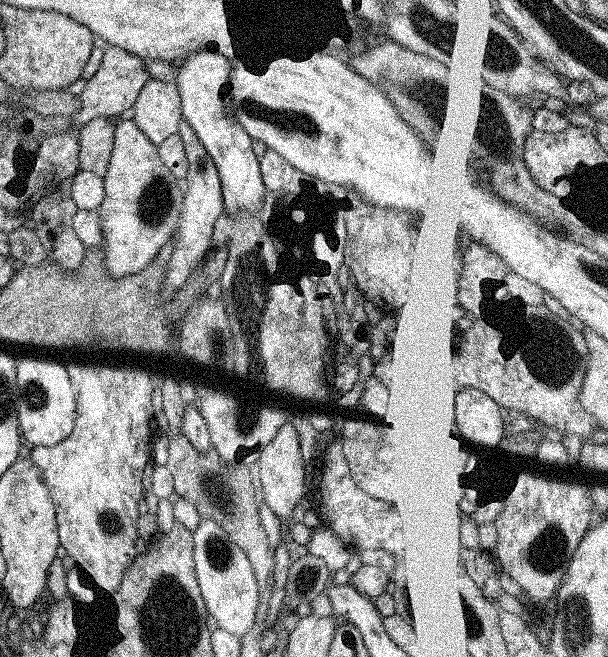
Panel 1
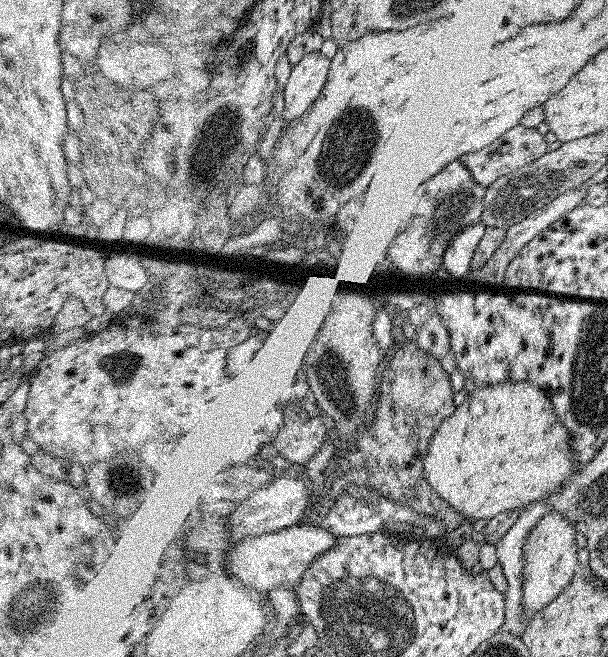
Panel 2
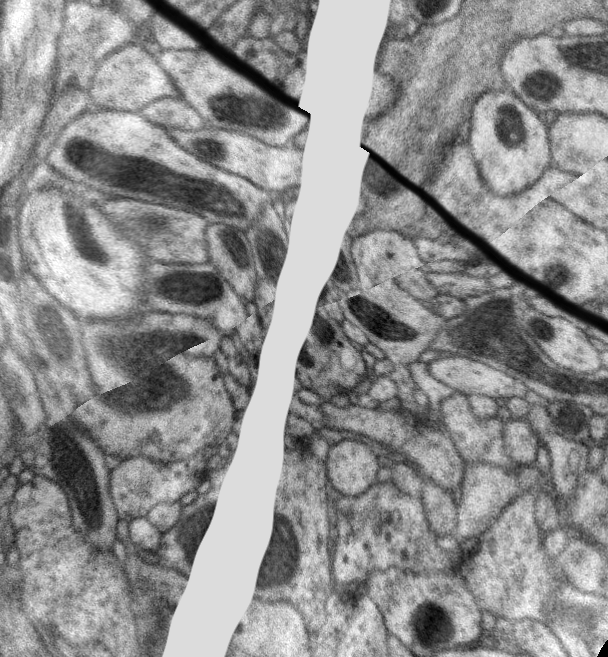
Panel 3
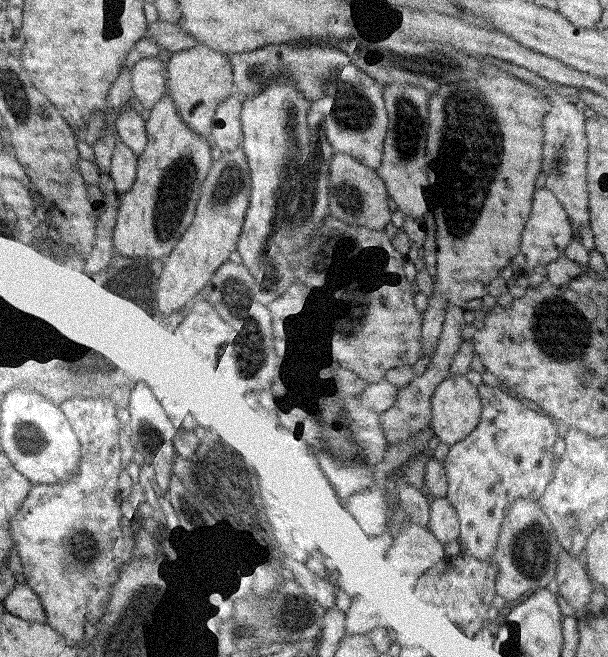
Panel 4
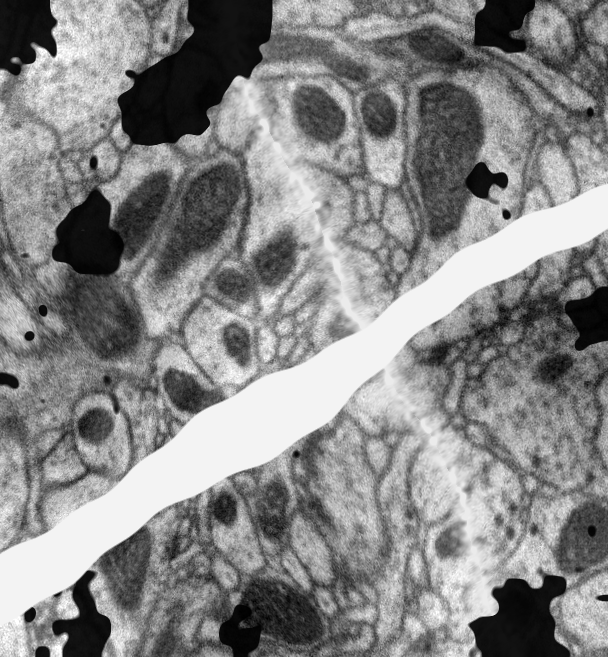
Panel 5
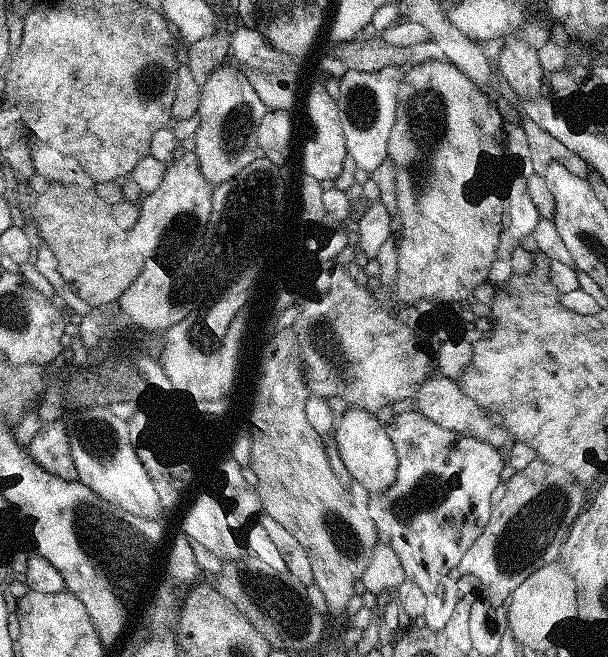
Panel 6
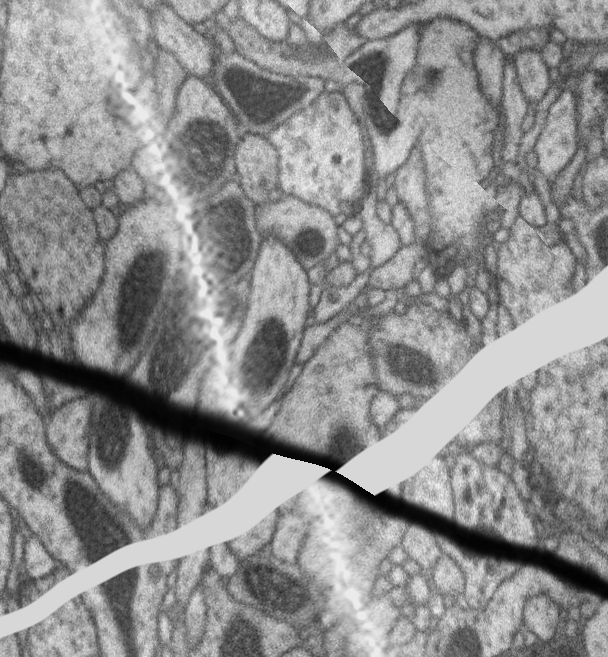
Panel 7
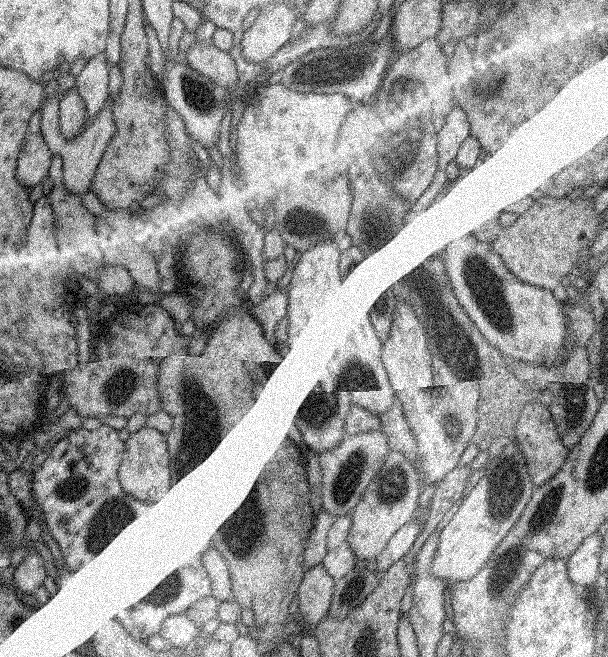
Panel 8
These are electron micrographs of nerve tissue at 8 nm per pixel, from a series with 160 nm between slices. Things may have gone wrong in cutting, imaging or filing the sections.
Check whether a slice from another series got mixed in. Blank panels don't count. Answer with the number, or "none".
2

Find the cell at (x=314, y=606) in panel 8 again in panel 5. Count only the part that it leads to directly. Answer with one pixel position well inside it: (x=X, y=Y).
(x=310, y=547)

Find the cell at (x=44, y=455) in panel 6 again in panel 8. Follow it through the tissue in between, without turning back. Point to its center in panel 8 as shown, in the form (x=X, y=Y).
(x=536, y=436)

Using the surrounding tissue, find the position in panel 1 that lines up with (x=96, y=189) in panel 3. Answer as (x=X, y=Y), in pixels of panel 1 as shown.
(x=251, y=120)

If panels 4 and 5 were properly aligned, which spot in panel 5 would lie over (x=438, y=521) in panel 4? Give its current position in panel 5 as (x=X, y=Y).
(x=426, y=600)

